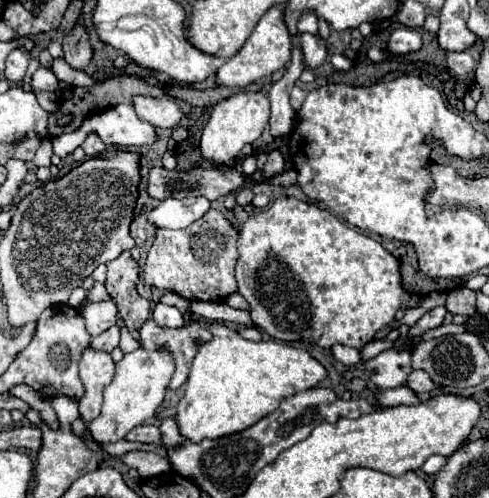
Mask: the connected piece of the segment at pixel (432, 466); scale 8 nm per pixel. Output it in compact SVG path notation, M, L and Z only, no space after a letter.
M433 455L433 457L429 457L425 463L423 463L423 471L427 473L427 475L437 475L441 469L443 469L443 465L447 463L447 459L443 457L443 455Z

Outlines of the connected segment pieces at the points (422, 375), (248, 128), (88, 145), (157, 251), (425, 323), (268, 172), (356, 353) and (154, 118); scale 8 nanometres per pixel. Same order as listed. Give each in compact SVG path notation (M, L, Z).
M411 371L411 375L407 377L407 387L415 393L425 393L425 391L431 391L435 383L429 379L425 371Z
M241 91L237 95L231 95L229 99L219 101L209 117L207 127L203 129L201 135L201 153L205 159L211 159L215 163L231 163L241 149L247 143L253 143L255 139L259 139L259 135L263 133L267 121L271 117L271 103L265 91Z
M89 135L85 139L85 143L83 143L83 149L85 149L87 157L97 157L97 155L101 155L105 151L105 145L101 143L101 139L97 135Z
M209 209L199 221L185 229L157 229L155 241L147 253L143 279L161 291L173 291L189 301L223 301L237 291L235 241L237 229L215 209Z
M435 307L435 309L427 311L427 313L417 321L417 325L415 325L417 333L425 333L427 329L435 329L435 327L439 327L439 325L443 323L445 313L447 313L445 307Z
M271 151L267 161L265 161L265 165L263 165L263 169L261 169L261 173L263 173L261 181L267 181L267 179L283 173L283 169L285 169L285 161L283 161L281 153L279 151Z
M335 345L331 347L331 353L337 361L343 365L355 365L361 361L361 347L345 347L345 345Z
M139 95L133 99L133 107L143 121L163 129L175 129L183 119L183 111L175 99L155 99Z

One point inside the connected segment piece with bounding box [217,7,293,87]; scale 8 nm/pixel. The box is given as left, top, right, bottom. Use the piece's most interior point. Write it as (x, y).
(268, 49)

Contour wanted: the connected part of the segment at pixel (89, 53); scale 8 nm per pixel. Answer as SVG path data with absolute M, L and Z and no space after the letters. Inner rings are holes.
M75 25L69 35L63 37L63 51L65 51L65 61L73 69L85 69L93 57L93 47L89 41L89 31L83 25Z

